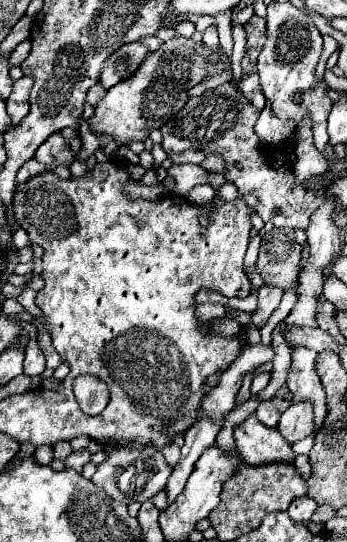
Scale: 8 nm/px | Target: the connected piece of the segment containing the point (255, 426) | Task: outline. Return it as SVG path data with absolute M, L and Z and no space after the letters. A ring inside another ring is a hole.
M249 414L239 426L235 426L233 438L241 458L253 466L263 462L293 462L295 458L283 436L261 424L255 414Z

